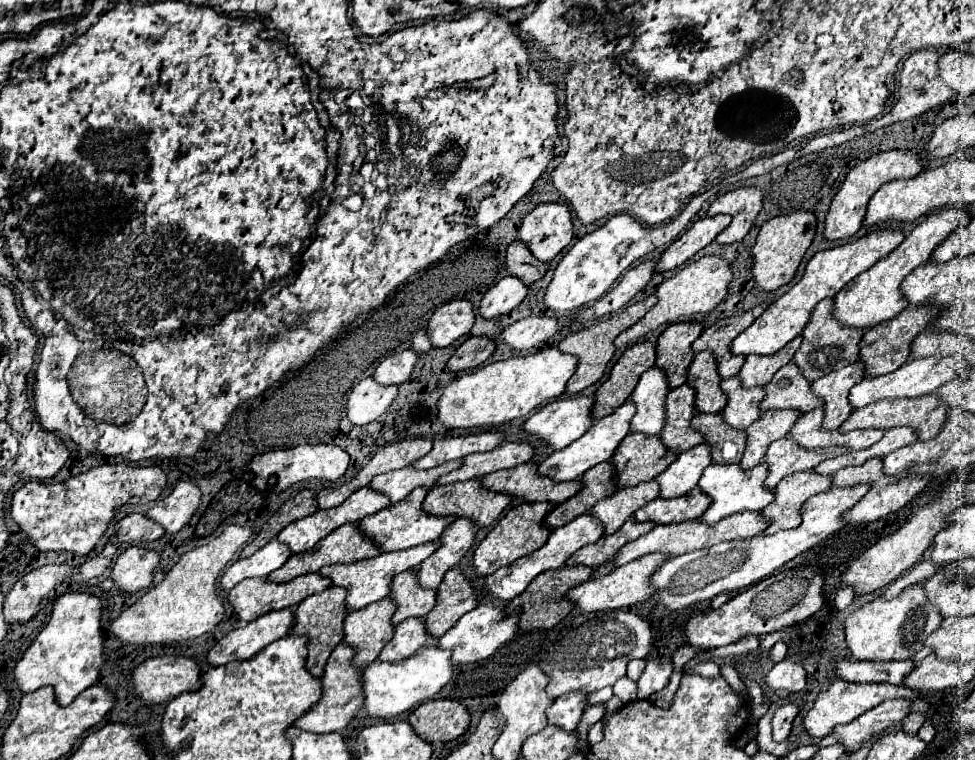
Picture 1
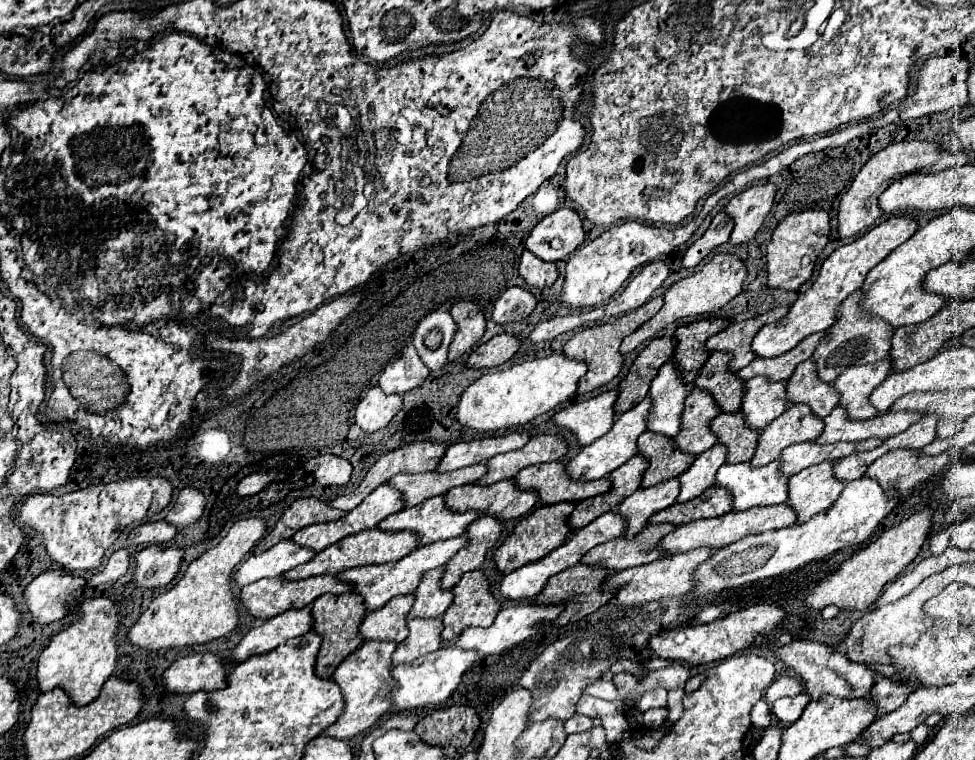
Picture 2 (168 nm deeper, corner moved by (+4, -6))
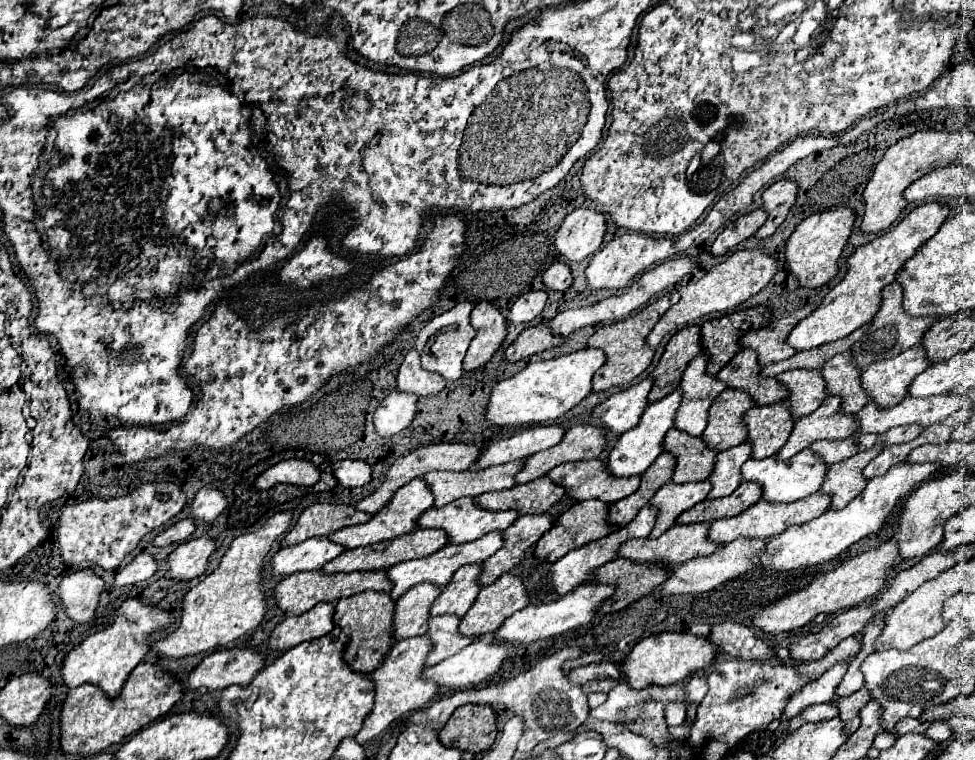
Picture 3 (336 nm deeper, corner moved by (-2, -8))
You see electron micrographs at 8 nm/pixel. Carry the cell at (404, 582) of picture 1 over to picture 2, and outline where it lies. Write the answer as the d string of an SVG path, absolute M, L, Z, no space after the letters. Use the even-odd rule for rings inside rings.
M436 567L424 575L420 581L416 595L416 603L408 615L408 619L414 617L440 617L446 613L446 609L452 605L452 591L446 591L440 587L440 579L444 575L444 567Z

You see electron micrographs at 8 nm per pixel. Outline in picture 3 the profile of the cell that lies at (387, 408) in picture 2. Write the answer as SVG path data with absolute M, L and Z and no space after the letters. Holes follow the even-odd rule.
M392 391L374 411L374 427L380 437L390 437L406 429L416 413L416 395Z

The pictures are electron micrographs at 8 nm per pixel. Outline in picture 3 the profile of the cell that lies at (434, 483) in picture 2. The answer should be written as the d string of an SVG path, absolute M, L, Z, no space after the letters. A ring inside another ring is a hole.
M522 461L468 471L432 471L422 477L434 495L434 507L442 507L460 497L476 497L486 491L502 491L514 485L514 475L520 471Z

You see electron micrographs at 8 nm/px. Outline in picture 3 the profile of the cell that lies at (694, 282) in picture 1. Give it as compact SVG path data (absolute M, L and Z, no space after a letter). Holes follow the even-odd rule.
M754 249L754 251L734 251L724 263L712 267L702 279L698 281L690 281L688 285L680 287L680 301L676 305L672 305L662 319L656 323L656 327L652 329L652 333L646 337L646 345L658 347L658 343L672 331L676 331L678 327L700 319L704 315L710 313L724 313L730 311L734 307L738 307L740 303L744 303L748 297L756 295L776 273L776 259L770 255L764 255L762 251Z

